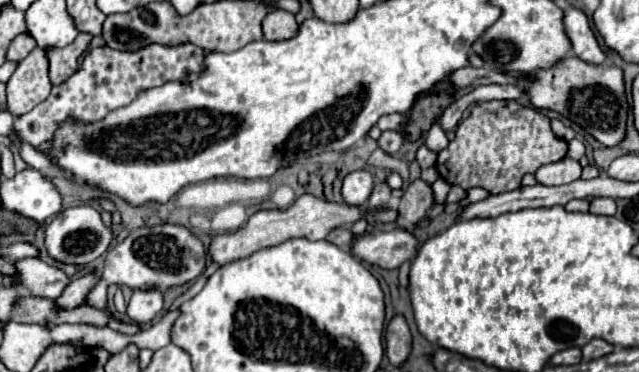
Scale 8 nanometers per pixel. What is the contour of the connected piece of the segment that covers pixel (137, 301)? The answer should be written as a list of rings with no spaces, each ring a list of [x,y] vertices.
[[[148,288],[148,290],[134,290],[132,298],[128,302],[126,314],[138,322],[150,322],[158,318],[162,312],[162,292],[158,288]]]

